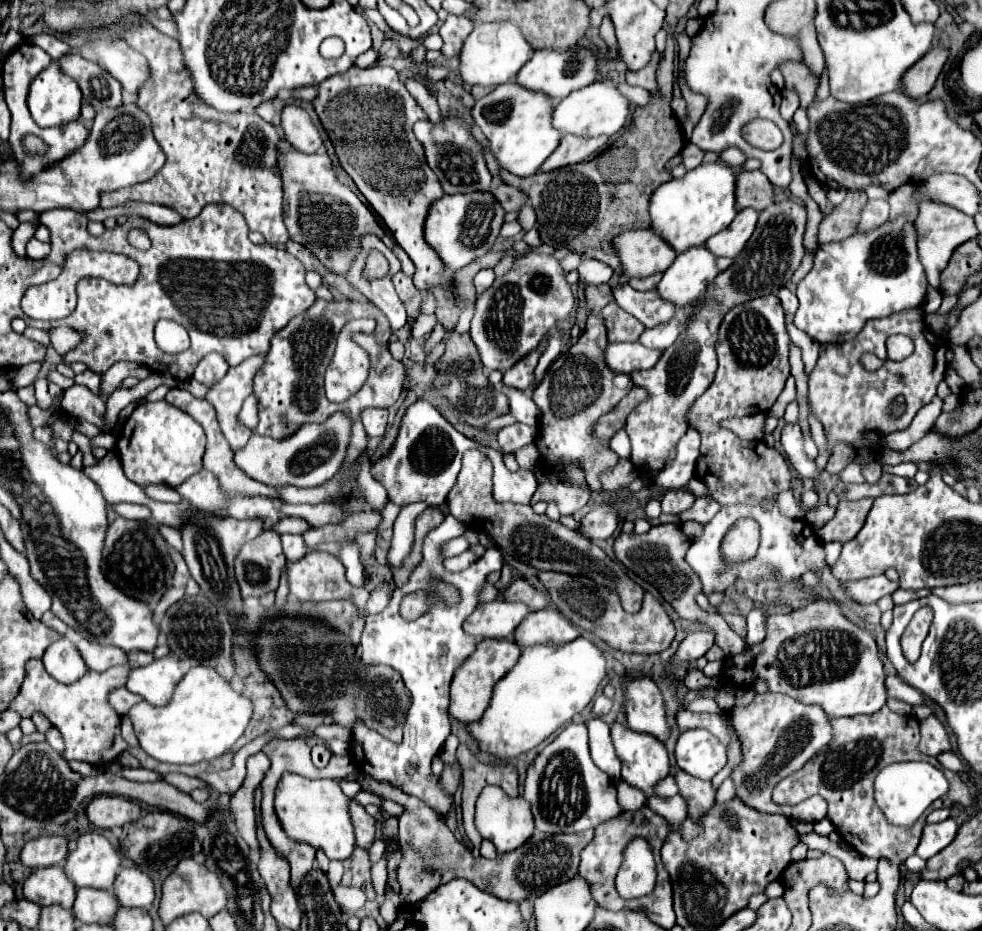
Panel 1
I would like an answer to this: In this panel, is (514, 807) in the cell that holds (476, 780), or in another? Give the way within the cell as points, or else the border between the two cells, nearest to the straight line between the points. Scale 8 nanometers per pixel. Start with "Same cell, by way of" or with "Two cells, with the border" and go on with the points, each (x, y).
Two cells, with the border (476, 804), (483, 788), (486, 788), (488, 785), (502, 788), (502, 791), (505, 791), (505, 794), (508, 794), (511, 798), (516, 798), (519, 795)

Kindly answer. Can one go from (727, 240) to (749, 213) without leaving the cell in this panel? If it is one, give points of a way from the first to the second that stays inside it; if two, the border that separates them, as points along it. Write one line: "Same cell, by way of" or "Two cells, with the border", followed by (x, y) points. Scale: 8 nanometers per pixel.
Same cell, by way of (739, 227)

